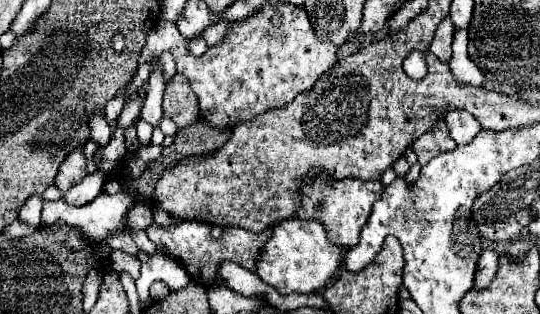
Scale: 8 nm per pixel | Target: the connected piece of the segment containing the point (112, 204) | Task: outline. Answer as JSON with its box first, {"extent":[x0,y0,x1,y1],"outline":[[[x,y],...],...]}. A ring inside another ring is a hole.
{"extent":[41,191,133,243],"outline":[[[119,191],[119,193],[113,193],[113,195],[107,195],[107,193],[101,193],[97,195],[91,203],[83,205],[83,207],[73,207],[73,205],[67,205],[63,199],[59,201],[49,201],[49,203],[43,203],[43,213],[41,213],[41,225],[53,225],[55,221],[65,221],[67,225],[71,227],[81,227],[83,233],[95,241],[95,243],[103,243],[105,237],[121,227],[125,227],[125,221],[127,221],[127,211],[133,207],[133,199],[129,193],[125,191]]]}

